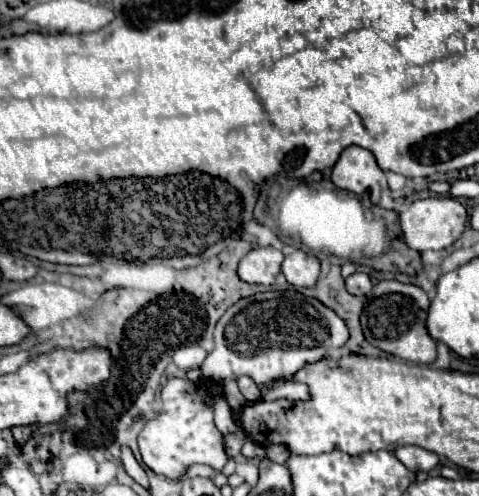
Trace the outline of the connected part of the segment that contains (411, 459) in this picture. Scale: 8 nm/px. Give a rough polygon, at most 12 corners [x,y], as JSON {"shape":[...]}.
{"shape":[[401,446],[395,456],[411,472],[431,472],[439,456],[419,446]]}

